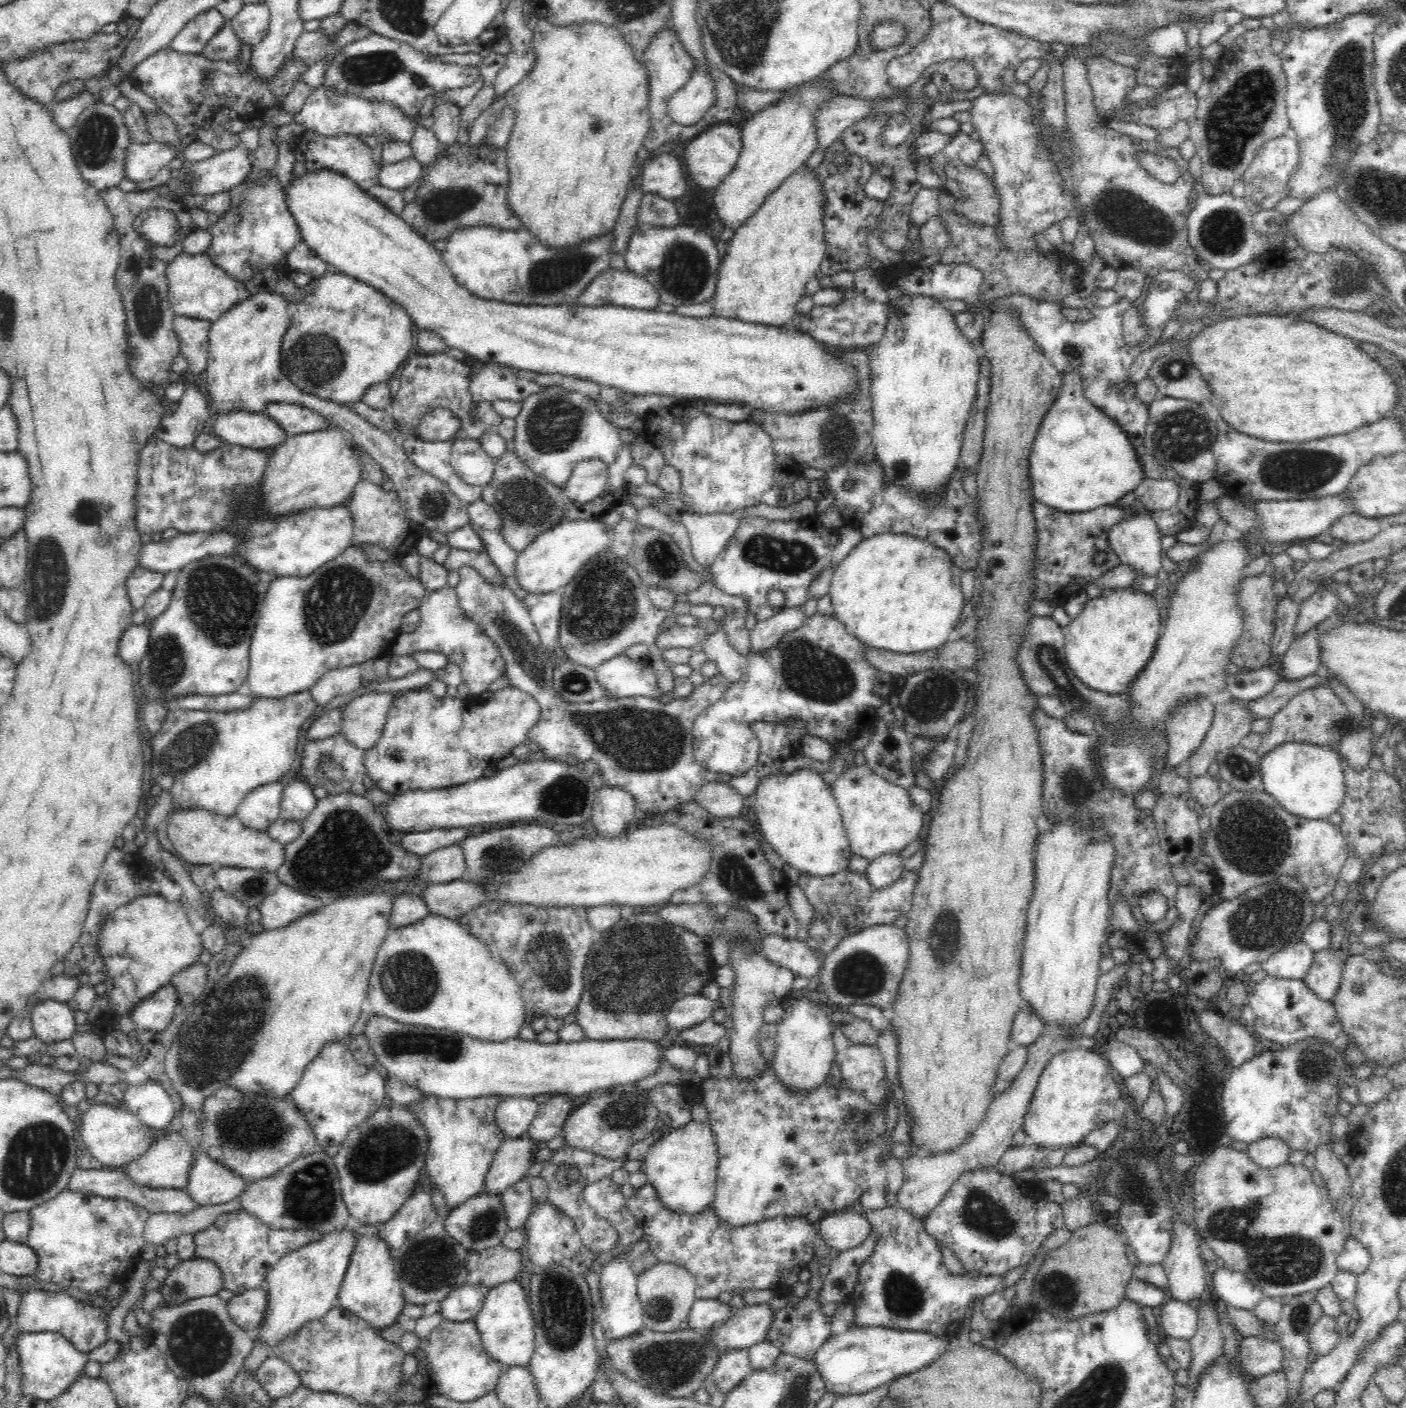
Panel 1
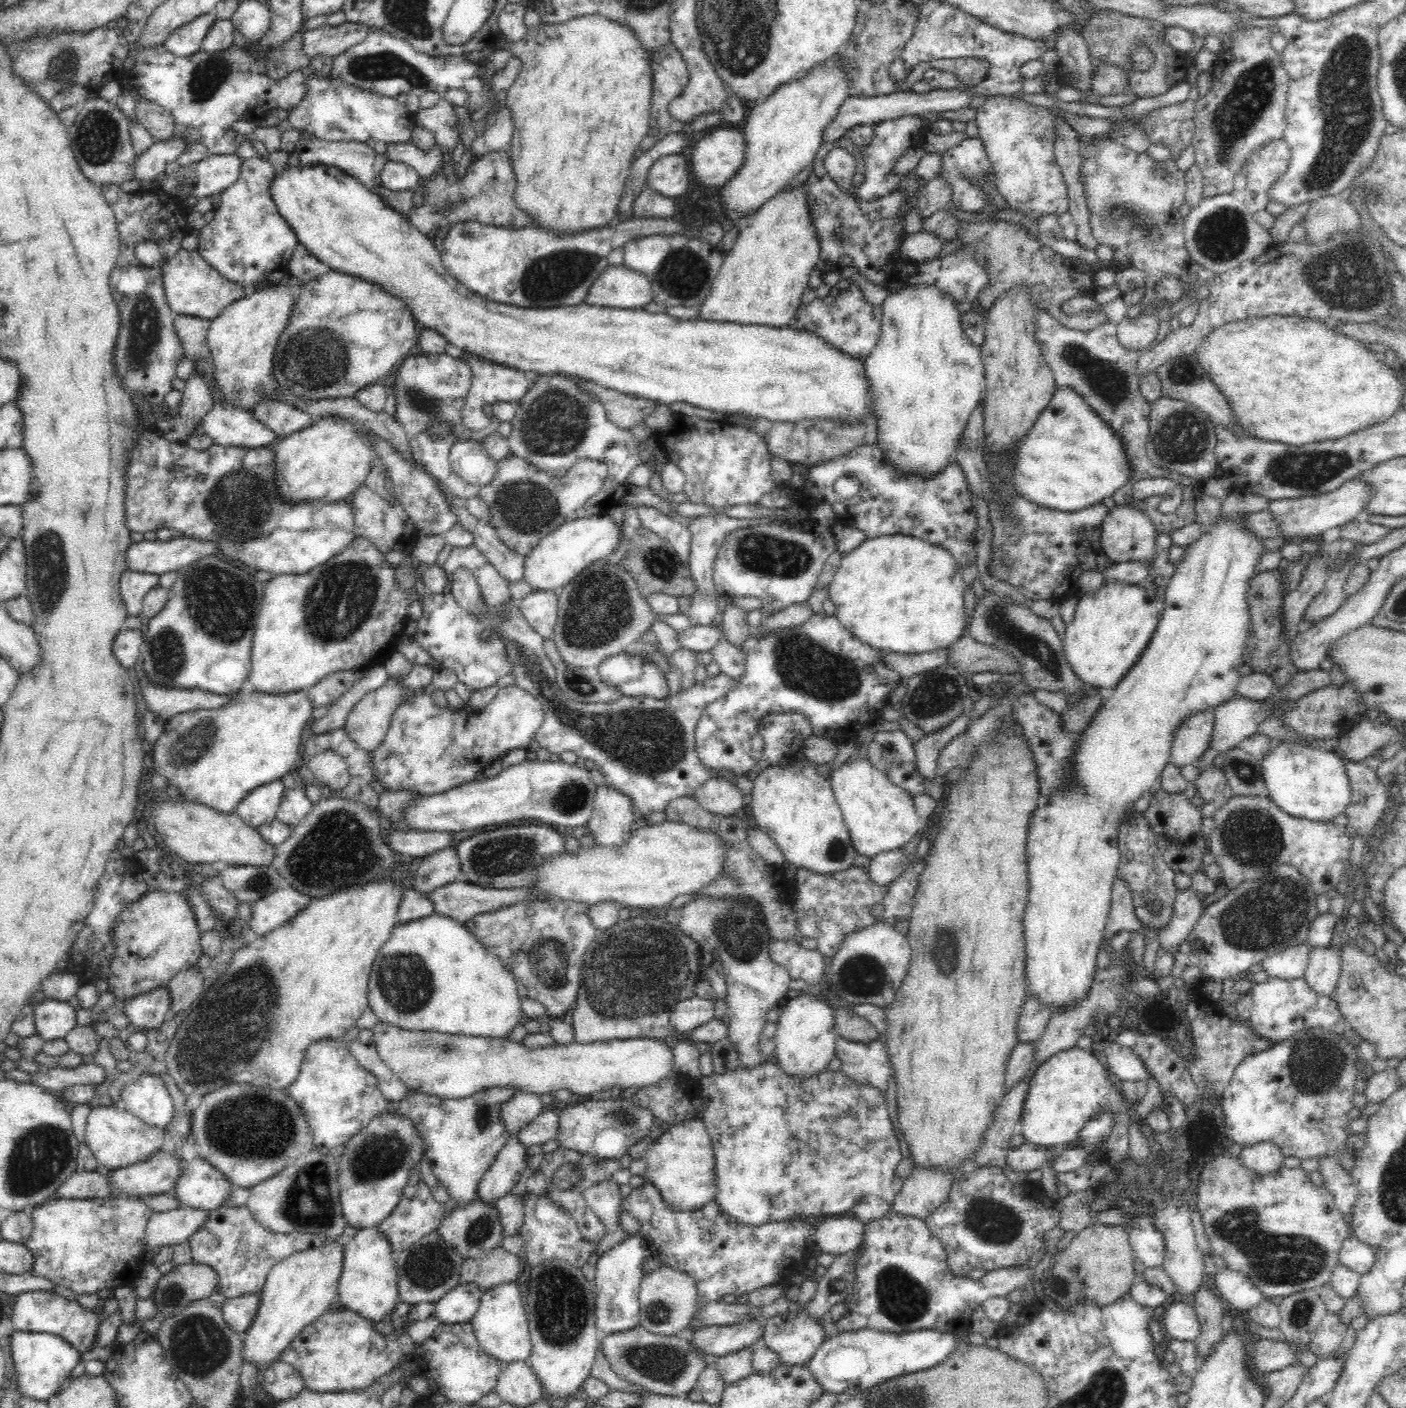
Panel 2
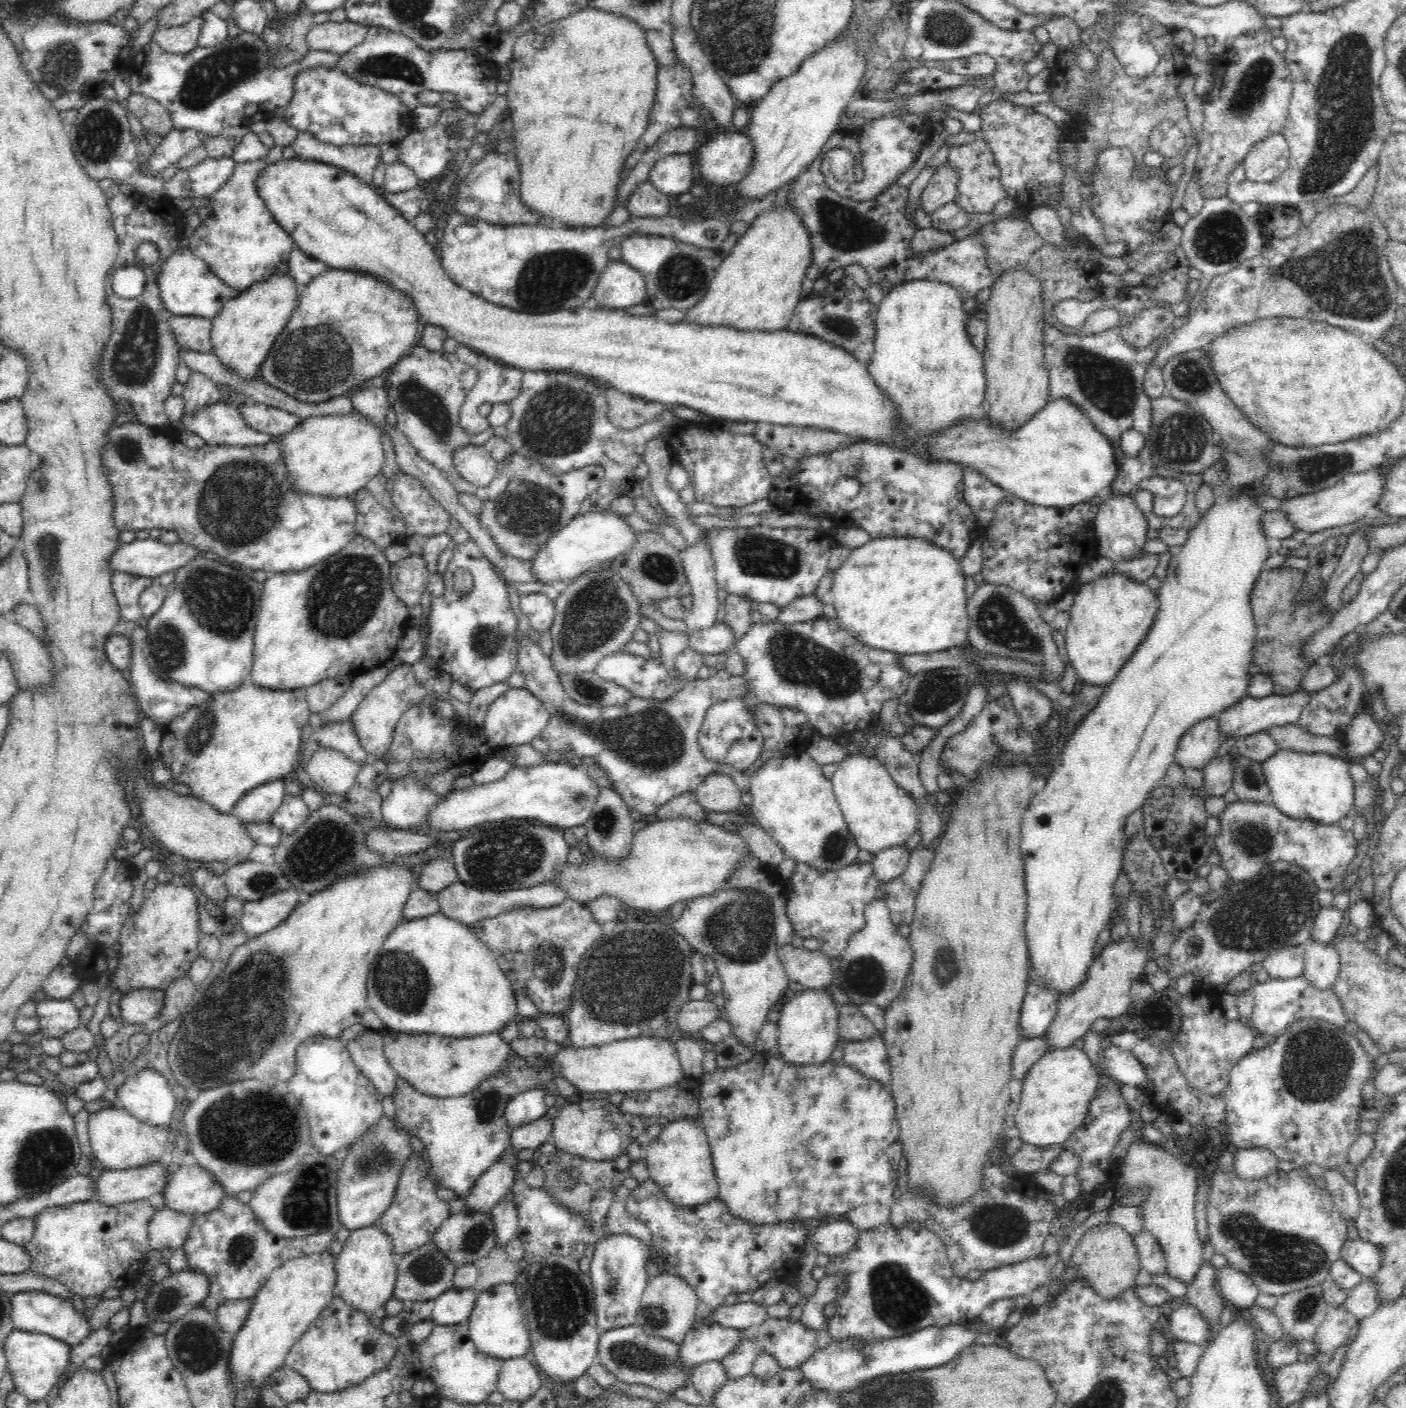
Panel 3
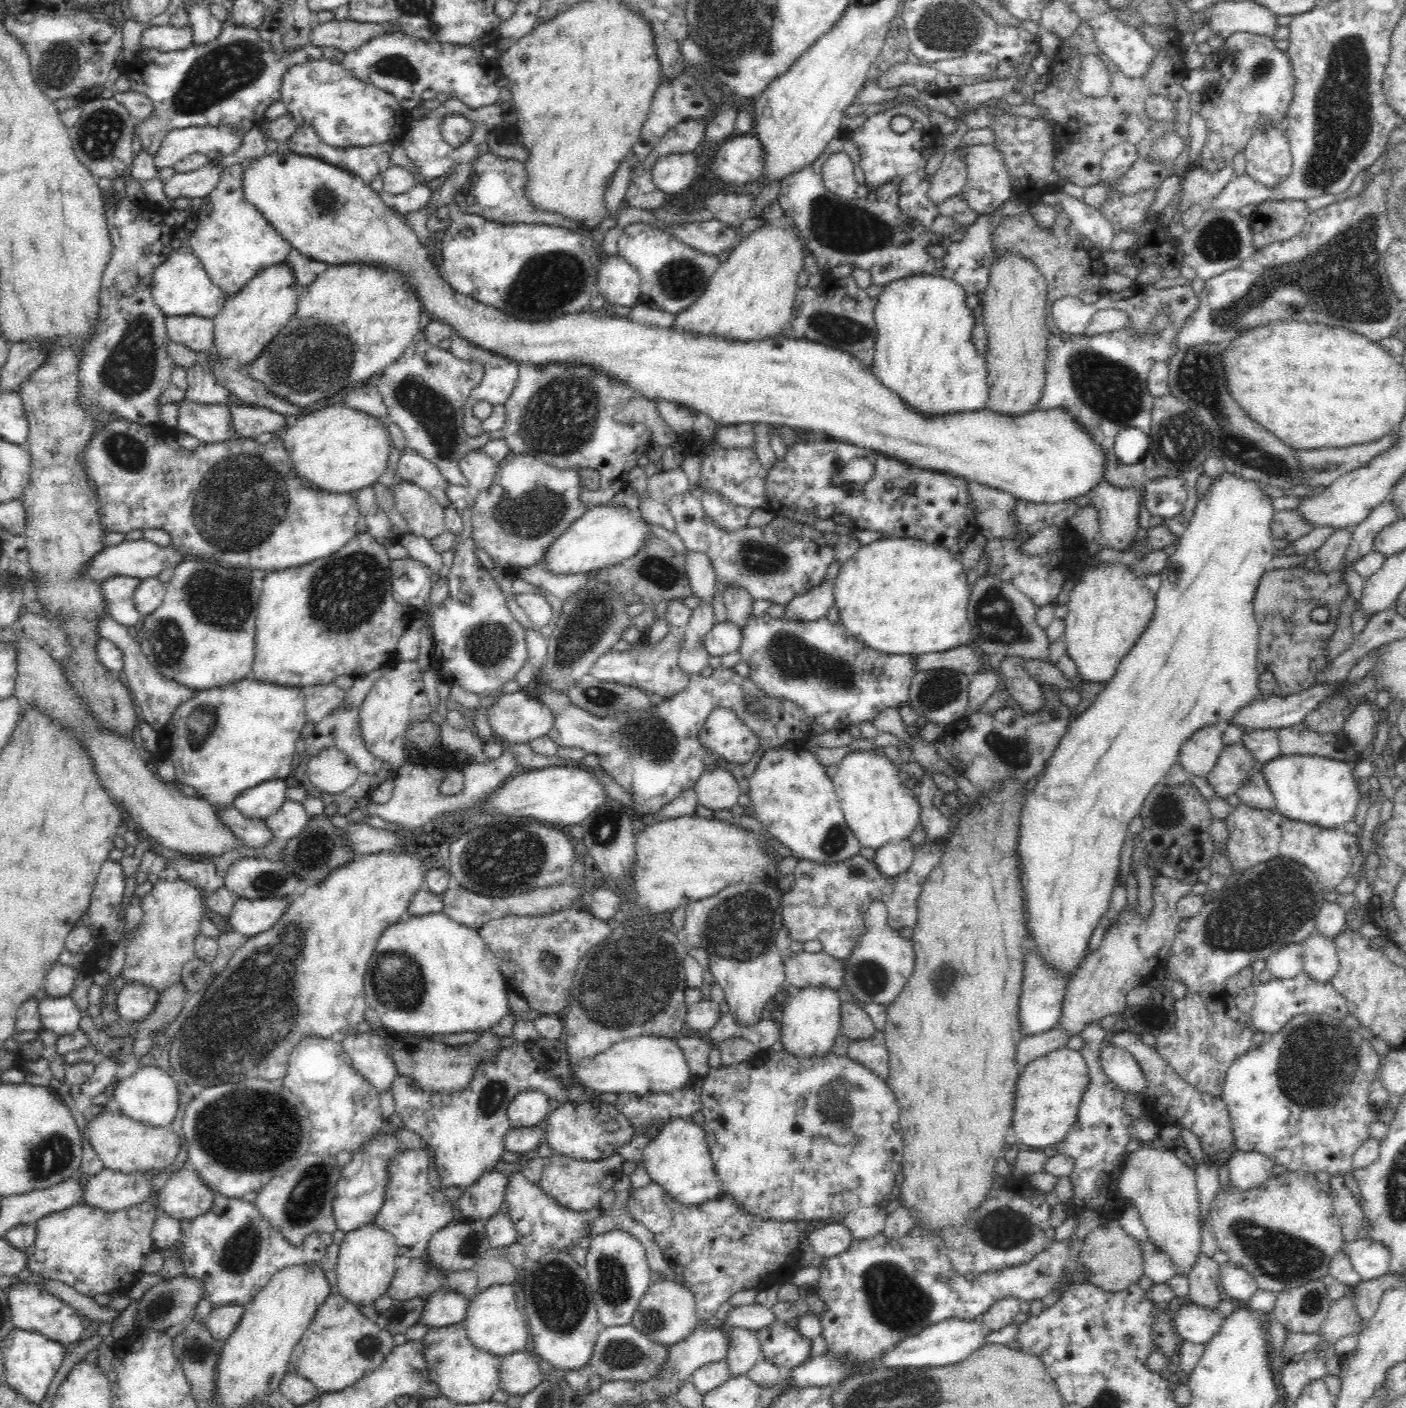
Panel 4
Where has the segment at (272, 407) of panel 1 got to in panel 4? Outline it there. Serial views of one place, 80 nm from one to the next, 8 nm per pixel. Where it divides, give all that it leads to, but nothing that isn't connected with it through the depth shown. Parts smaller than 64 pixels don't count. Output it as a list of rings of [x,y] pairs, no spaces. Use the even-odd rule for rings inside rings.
[[[234,404],[228,406],[228,419],[230,427],[238,438],[255,439],[264,432],[280,432],[285,417],[273,410],[254,405]]]

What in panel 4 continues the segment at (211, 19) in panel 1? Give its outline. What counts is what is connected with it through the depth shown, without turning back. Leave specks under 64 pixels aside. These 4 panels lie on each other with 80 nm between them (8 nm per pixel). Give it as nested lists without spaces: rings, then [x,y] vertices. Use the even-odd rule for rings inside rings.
[[[171,25],[152,26],[144,28],[141,32],[141,50],[160,50],[171,52],[188,47],[193,42],[192,28],[184,26],[180,29]]]

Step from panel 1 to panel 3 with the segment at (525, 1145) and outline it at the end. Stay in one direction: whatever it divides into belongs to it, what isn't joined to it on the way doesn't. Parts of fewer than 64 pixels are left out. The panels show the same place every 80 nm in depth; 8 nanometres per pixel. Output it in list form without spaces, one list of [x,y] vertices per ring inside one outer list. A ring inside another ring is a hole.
[[[508,1148],[506,1152],[484,1173],[472,1186],[472,1190],[462,1198],[464,1210],[479,1214],[491,1214],[491,1210],[510,1192],[514,1184],[516,1172],[516,1156],[514,1148]]]

